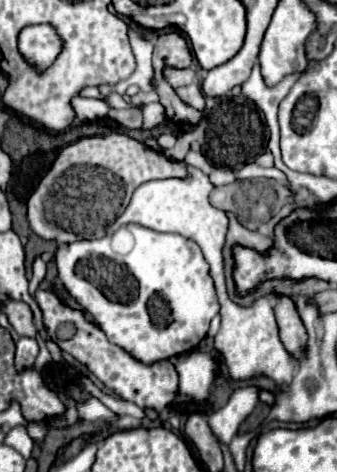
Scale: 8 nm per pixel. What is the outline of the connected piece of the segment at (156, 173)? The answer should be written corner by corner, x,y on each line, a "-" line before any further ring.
126,134
80,138
58,154
54,166
28,198
28,220
40,238
58,244
102,238
106,236
108,226
124,212
132,192
140,184
174,176
186,176
180,162
168,160
164,154

